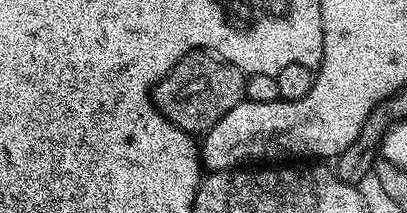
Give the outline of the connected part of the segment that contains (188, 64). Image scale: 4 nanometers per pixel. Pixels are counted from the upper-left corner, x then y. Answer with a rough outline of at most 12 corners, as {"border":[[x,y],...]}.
{"border":[[183,56],[152,89],[183,132],[209,132],[245,99],[245,74]]}

